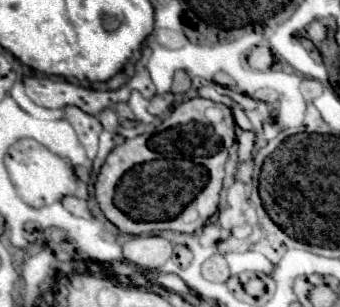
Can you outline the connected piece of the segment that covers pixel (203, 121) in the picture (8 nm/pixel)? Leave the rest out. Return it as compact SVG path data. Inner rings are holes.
M201 97L189 99L179 107L175 107L173 113L155 129L153 135L139 135L127 139L109 153L95 181L95 199L103 209L105 217L111 223L115 223L115 227L123 233L141 235L165 229L195 233L217 211L219 193L225 177L227 151L233 145L233 141L235 141L235 121L229 107ZM211 107L215 107L217 113L211 113ZM125 179L129 181L129 185L121 183Z

